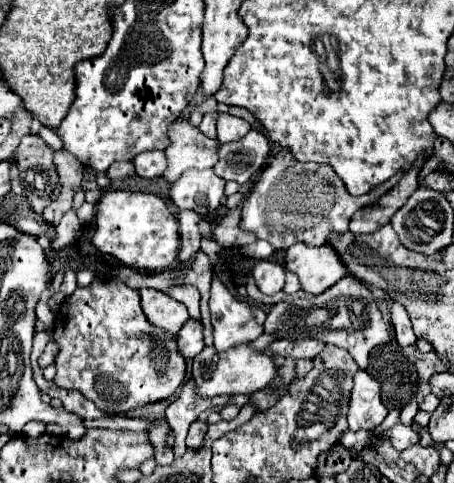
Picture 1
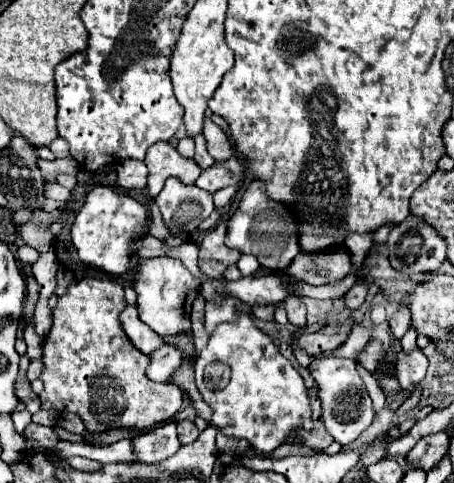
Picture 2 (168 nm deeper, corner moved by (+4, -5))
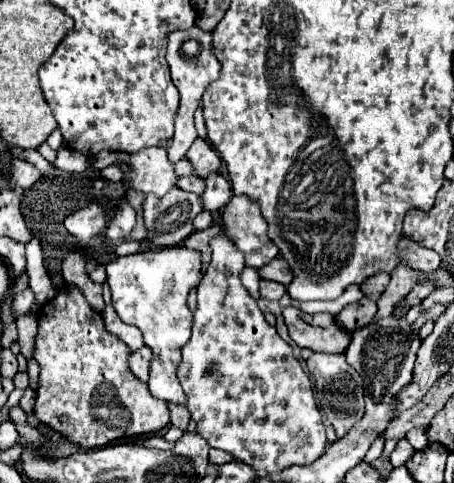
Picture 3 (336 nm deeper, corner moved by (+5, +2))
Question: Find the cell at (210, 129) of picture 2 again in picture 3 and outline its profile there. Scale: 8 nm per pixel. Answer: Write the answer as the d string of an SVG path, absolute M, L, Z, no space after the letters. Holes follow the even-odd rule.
M198 138L190 146L190 150L186 152L186 160L192 164L194 176L198 176L198 178L206 178L222 166L222 160L218 158L218 154L214 150L210 150L210 144L202 138Z

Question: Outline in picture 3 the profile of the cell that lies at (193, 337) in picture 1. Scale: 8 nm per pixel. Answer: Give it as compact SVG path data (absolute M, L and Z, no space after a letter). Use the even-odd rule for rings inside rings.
M146 346L132 352L130 358L128 358L130 372L134 376L138 376L138 380L142 380L142 382L148 380L148 364L150 364L150 348L146 348Z

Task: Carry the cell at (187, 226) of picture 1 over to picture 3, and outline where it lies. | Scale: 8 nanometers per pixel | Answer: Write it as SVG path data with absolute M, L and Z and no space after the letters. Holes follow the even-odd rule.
M186 246L138 252L118 258L106 266L106 282L112 292L112 306L116 314L122 322L140 328L144 344L152 348L148 390L152 396L166 402L186 404L186 396L176 378L176 366L180 360L180 348L192 334L192 312L186 304L186 296L190 288L198 286L200 278L200 252L188 250Z

